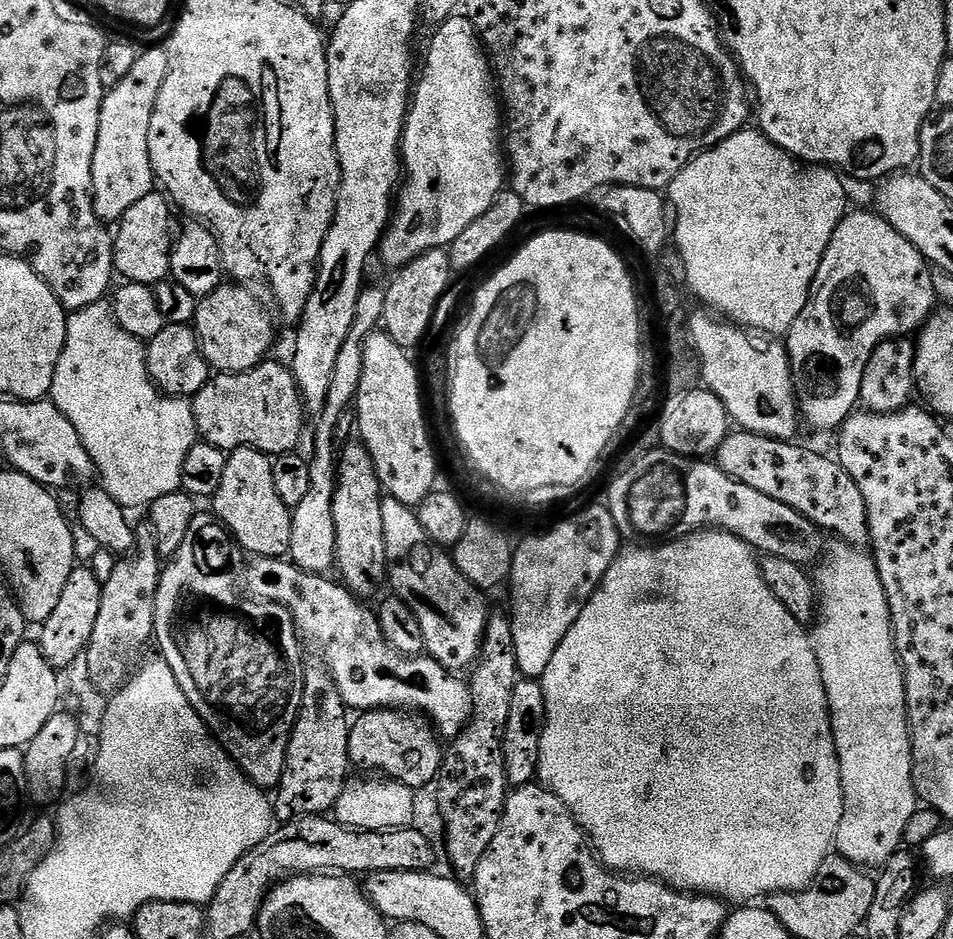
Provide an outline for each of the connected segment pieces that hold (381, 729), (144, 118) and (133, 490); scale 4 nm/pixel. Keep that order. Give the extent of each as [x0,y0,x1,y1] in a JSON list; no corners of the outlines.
[[348,708,445,790],[92,47,167,222],[50,303,198,510]]

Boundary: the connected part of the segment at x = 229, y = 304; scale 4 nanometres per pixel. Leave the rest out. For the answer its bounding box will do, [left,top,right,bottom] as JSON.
[192,285,274,374]

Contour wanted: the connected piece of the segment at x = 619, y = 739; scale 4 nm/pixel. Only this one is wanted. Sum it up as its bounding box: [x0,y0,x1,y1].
[538,530,844,902]

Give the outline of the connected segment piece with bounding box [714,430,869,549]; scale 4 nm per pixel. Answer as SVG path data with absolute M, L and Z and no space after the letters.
M743 430L729 431L728 436L718 446L714 453L714 462L731 480L742 482L758 490L758 494L766 494L766 498L774 498L774 502L782 502L798 514L802 514L811 524L815 524L821 533L833 532L837 541L851 544L854 548L863 549L869 543L868 515L862 492L850 474L846 474L839 459L823 456L812 448L799 448L799 443L787 440L775 440L769 436L759 436Z

